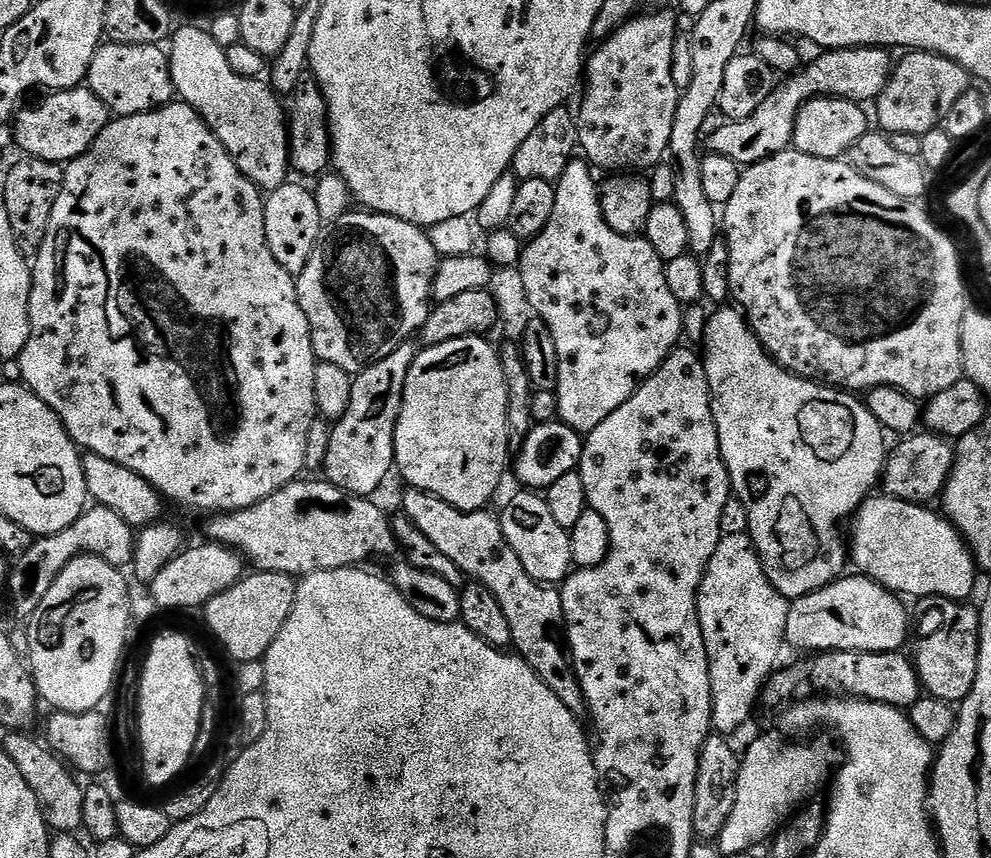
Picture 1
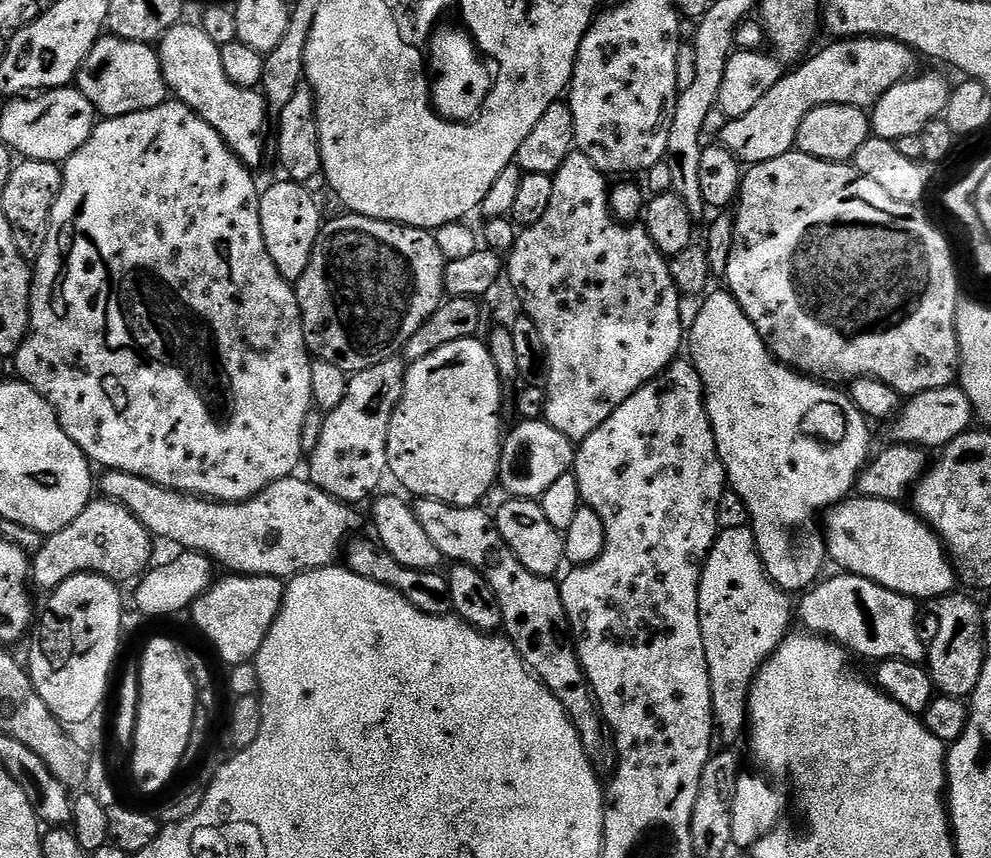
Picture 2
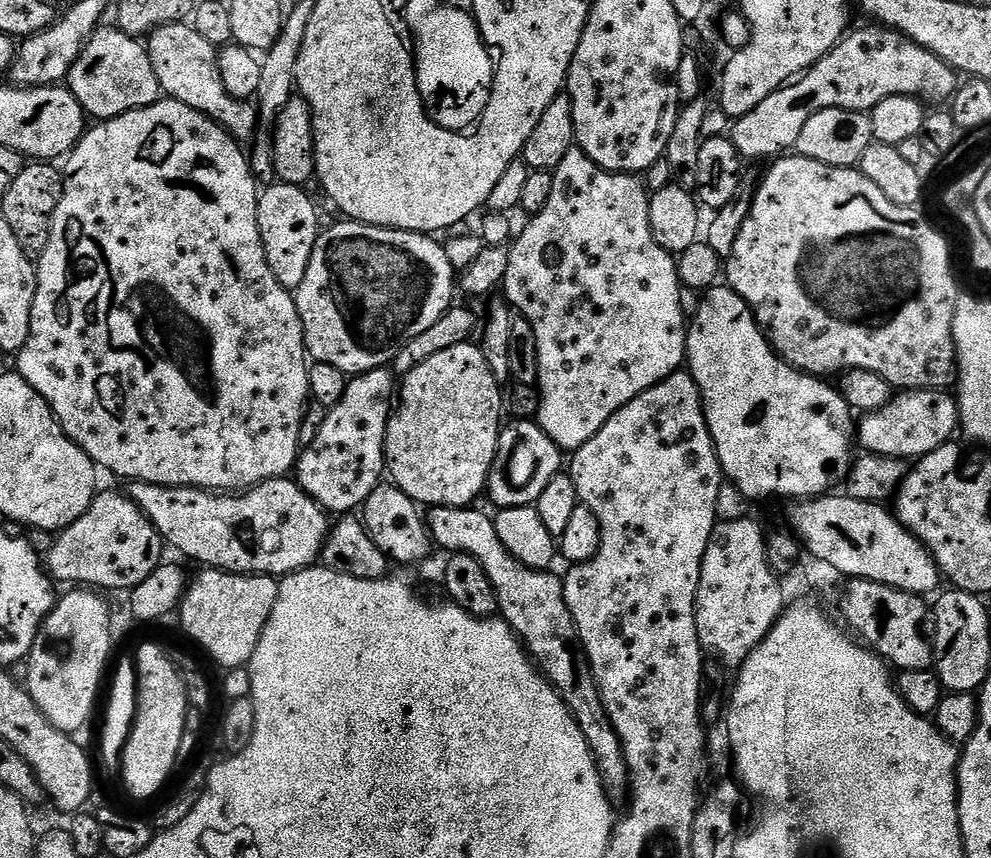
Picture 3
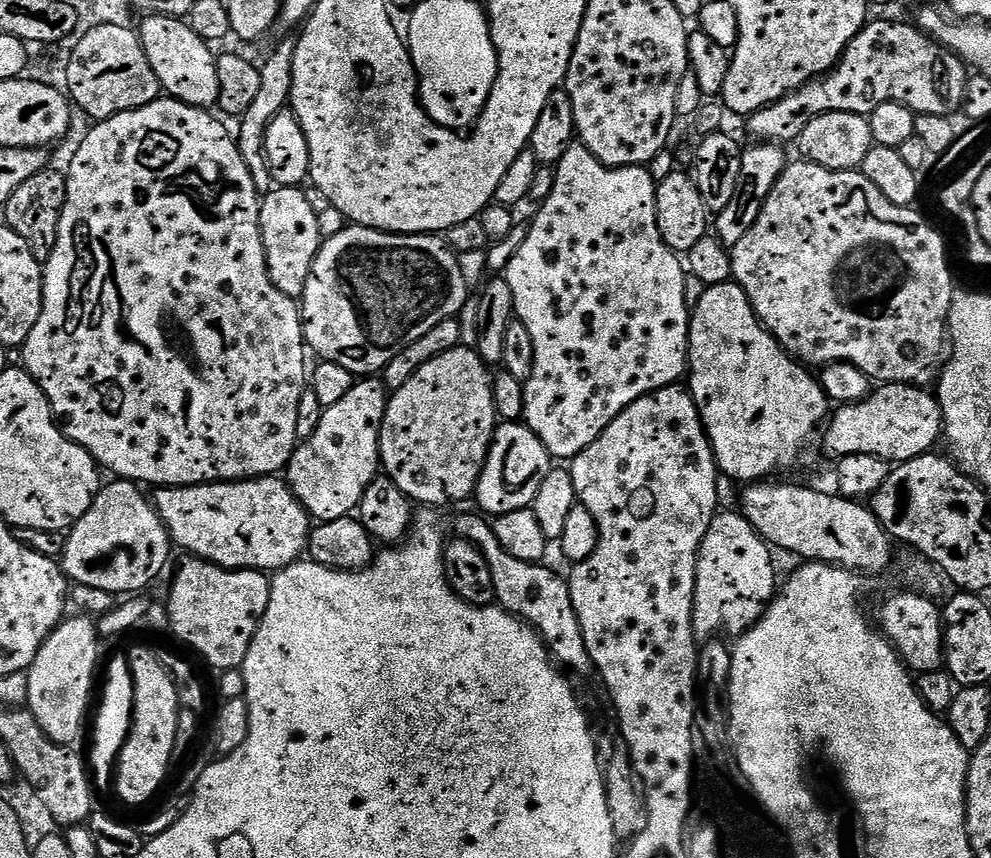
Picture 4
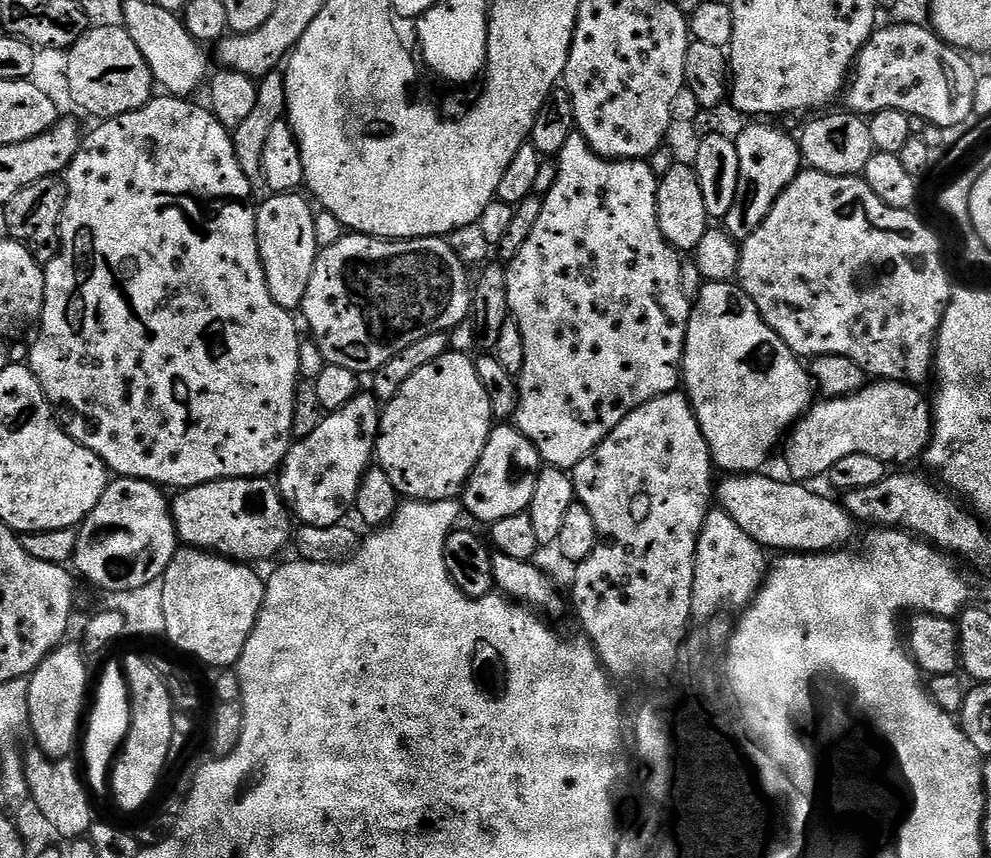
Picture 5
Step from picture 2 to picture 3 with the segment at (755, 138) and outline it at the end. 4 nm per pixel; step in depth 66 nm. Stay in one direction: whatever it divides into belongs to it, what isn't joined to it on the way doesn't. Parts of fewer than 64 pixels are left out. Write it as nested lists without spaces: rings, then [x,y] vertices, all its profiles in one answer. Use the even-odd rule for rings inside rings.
[[[871,27],[849,31],[813,68],[770,94],[770,98],[762,98],[754,110],[733,123],[736,125],[730,131],[730,139],[745,161],[768,162],[795,149],[802,126],[822,110],[841,108],[871,113],[878,102],[886,102],[891,96],[914,96],[932,106],[951,101],[958,87],[956,69],[901,32]]]

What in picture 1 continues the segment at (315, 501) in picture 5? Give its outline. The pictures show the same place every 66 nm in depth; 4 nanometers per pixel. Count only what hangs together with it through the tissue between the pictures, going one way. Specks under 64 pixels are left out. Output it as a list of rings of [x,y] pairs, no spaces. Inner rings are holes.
[[[412,342],[398,346],[394,354],[382,358],[382,362],[371,364],[353,379],[350,406],[346,406],[340,420],[332,424],[330,446],[326,449],[326,462],[322,469],[323,479],[335,488],[352,496],[368,498],[383,486],[388,475],[393,475],[396,419],[402,406],[406,374],[410,374],[417,351],[417,345]]]

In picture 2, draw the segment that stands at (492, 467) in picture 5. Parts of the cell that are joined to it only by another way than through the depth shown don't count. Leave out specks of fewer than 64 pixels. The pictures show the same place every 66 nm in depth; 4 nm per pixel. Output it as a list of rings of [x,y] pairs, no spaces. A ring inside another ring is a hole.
[[[520,420],[512,433],[503,437],[500,445],[499,487],[508,491],[509,497],[518,500],[536,500],[562,474],[573,471],[577,445],[566,434],[558,434],[548,421]]]

